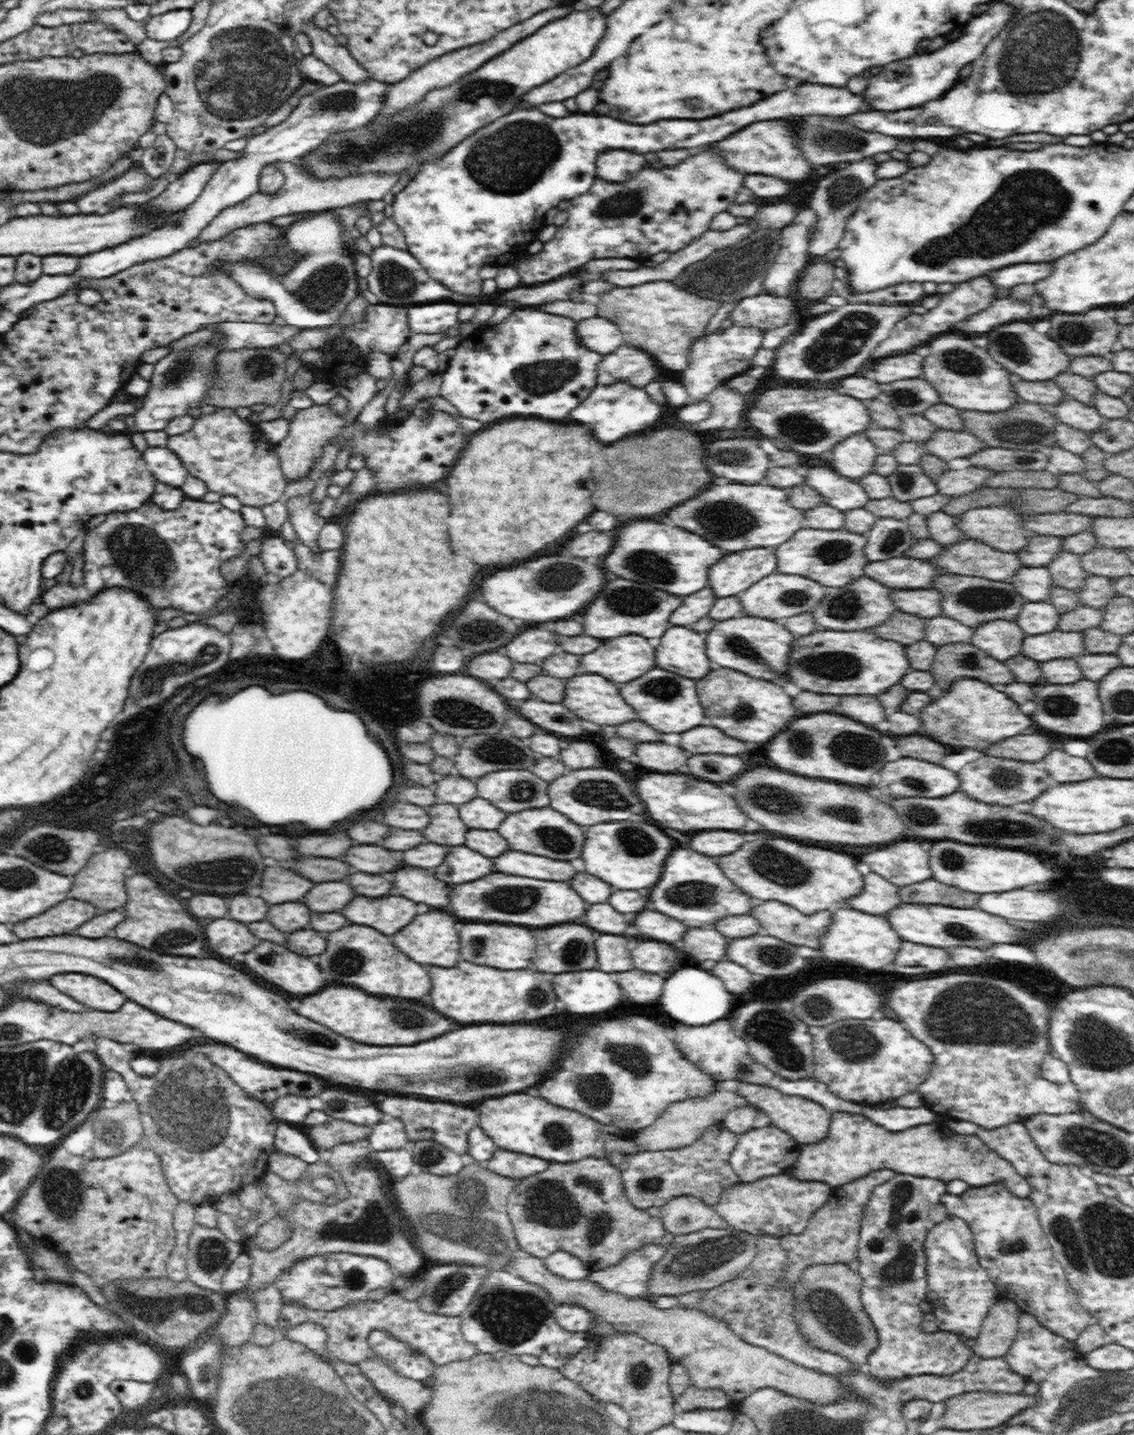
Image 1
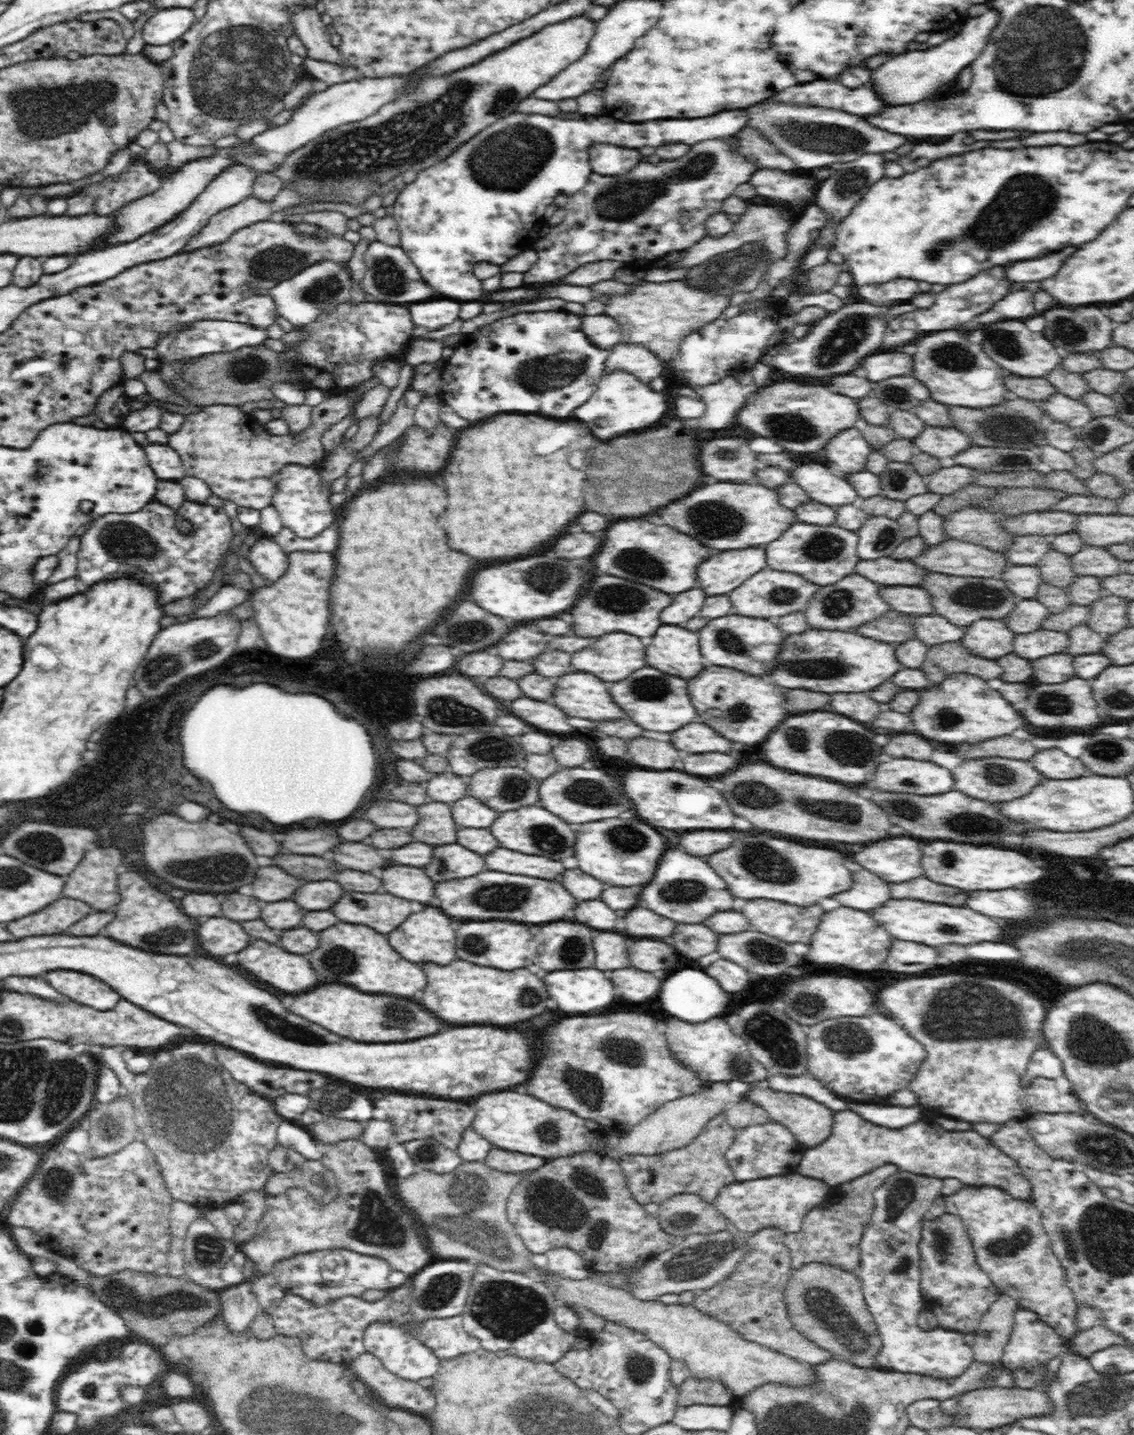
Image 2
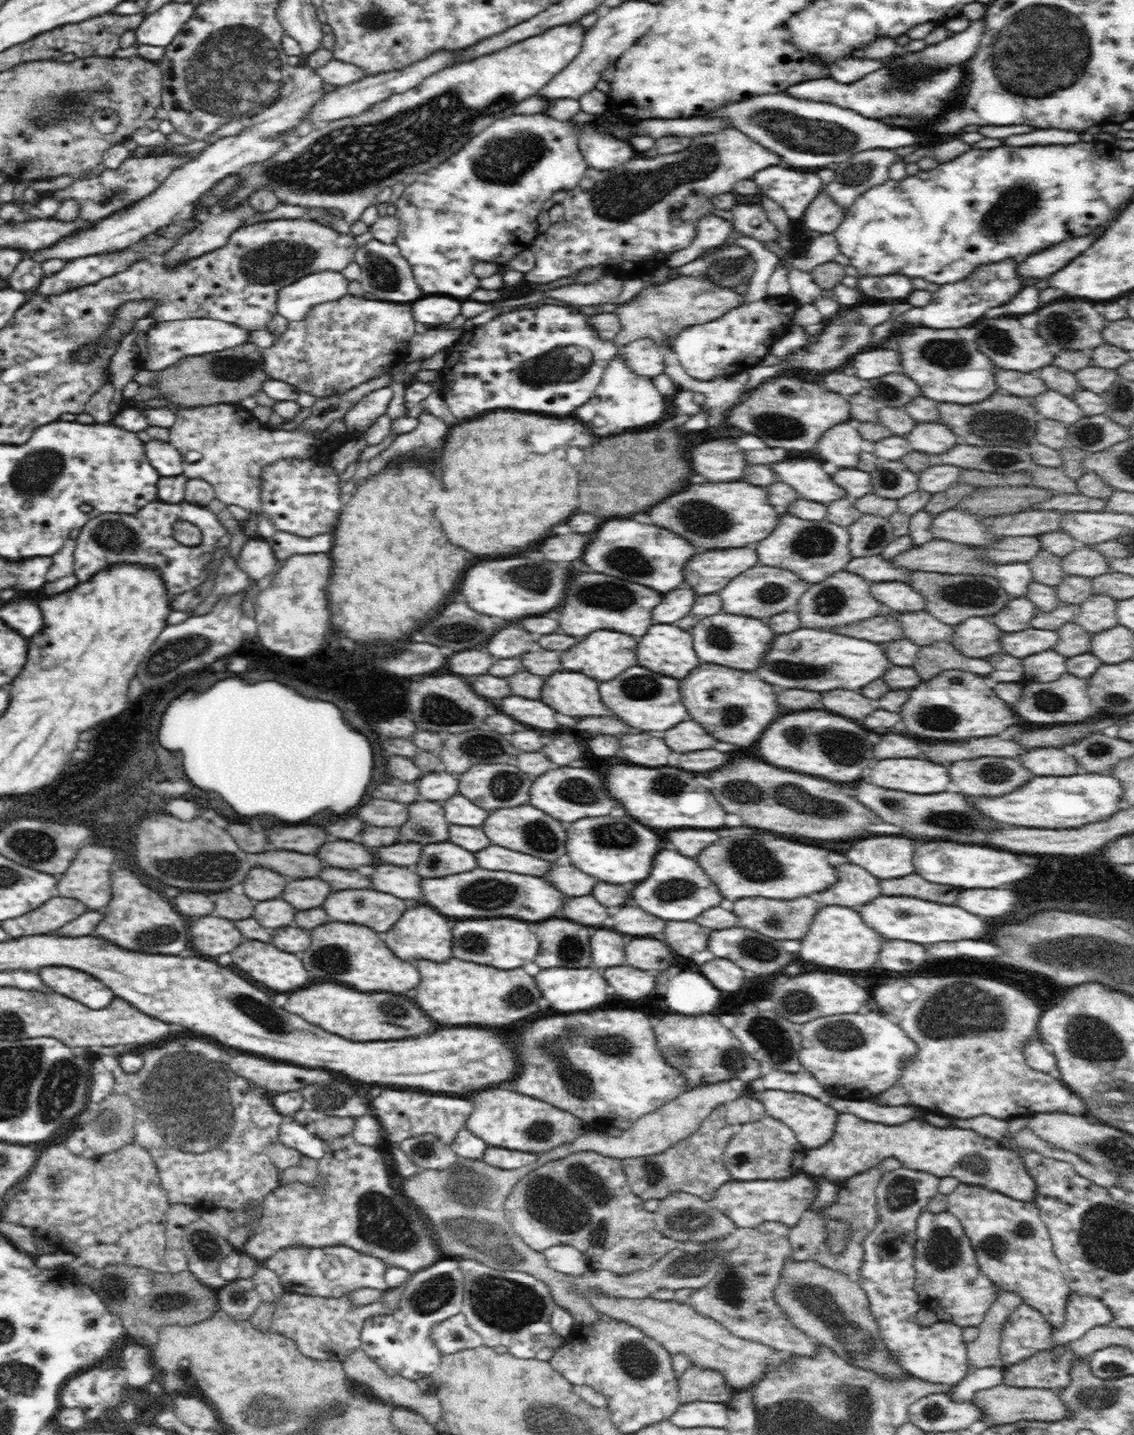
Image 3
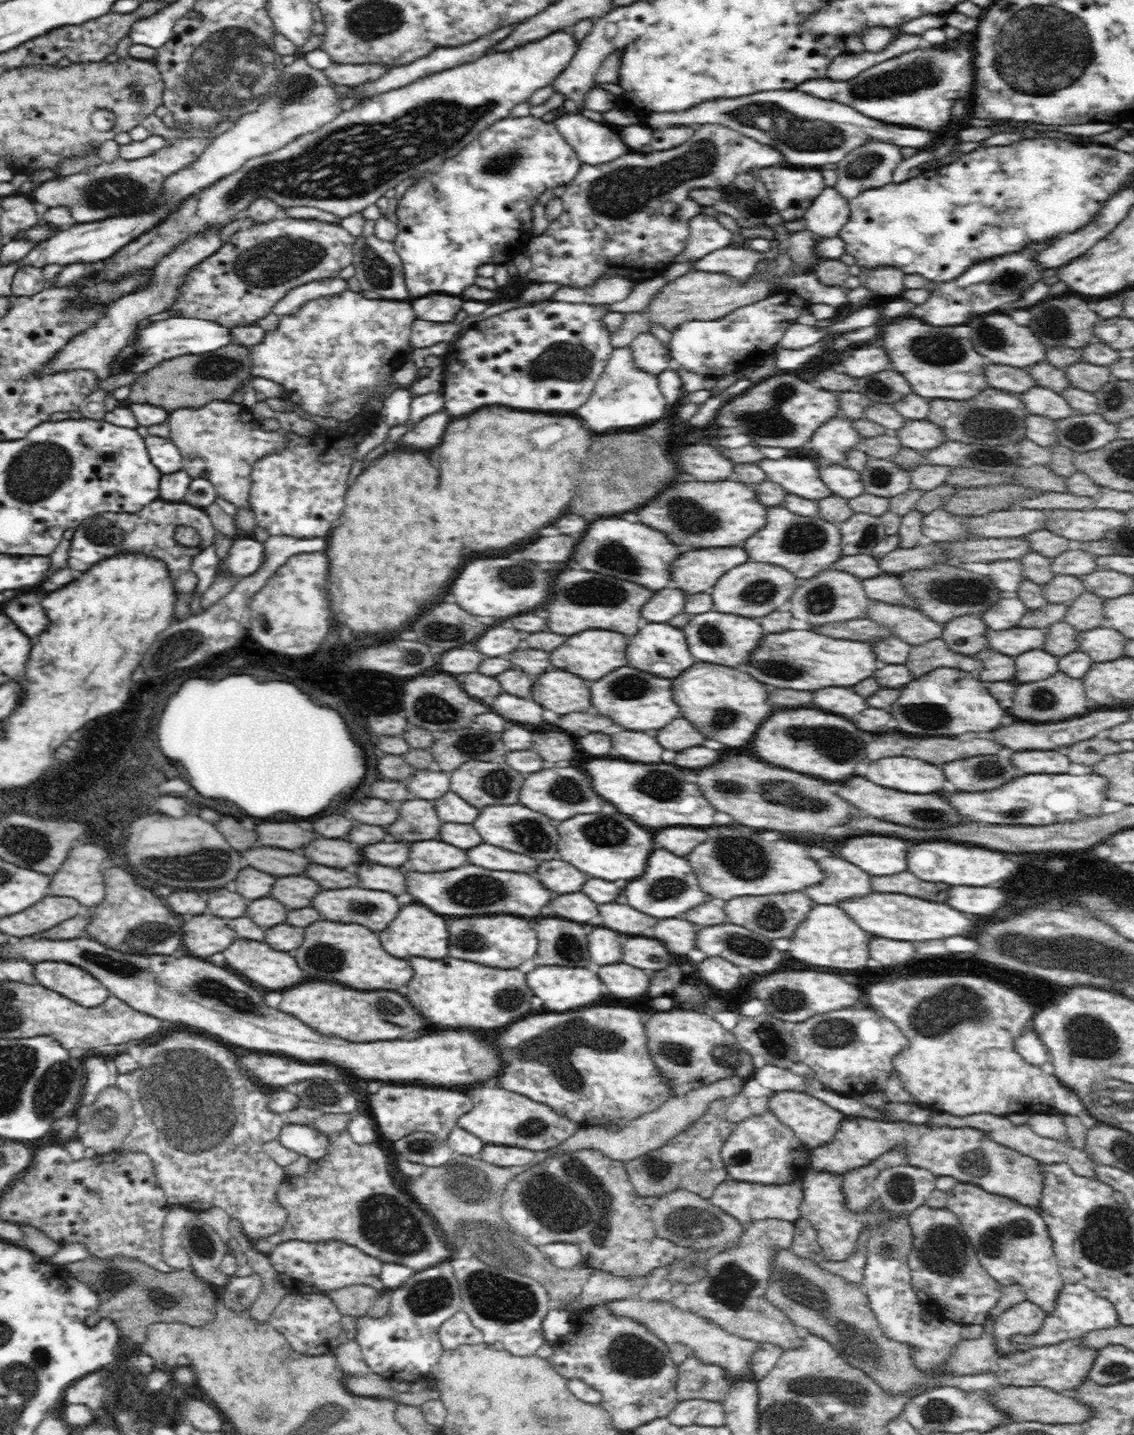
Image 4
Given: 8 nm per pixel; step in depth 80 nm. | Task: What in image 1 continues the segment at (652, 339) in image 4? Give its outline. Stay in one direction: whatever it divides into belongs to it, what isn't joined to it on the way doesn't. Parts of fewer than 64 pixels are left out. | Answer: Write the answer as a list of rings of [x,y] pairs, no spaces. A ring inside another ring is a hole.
[[[624,344],[599,360],[595,370],[596,382],[598,386],[612,386],[620,382],[644,388],[653,381],[660,367],[642,348]]]

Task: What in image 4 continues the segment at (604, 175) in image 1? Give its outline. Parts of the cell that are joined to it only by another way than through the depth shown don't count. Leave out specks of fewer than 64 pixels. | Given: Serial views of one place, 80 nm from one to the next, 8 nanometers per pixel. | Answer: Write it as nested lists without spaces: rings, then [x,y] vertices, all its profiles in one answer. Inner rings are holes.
[[[582,114],[567,115],[554,121],[583,164],[600,166],[618,160],[628,152],[618,134],[586,120]]]

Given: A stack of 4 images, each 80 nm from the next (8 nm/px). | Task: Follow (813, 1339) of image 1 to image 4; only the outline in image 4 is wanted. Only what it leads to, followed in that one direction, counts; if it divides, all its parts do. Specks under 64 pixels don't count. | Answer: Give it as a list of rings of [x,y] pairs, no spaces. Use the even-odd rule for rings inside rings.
[[[780,1250],[774,1260],[774,1277],[770,1280],[770,1288],[766,1290],[766,1299],[779,1308],[800,1329],[804,1328],[809,1334],[819,1336],[829,1342],[835,1351],[854,1368],[868,1374],[878,1385],[888,1389],[890,1393],[903,1393],[916,1385],[930,1385],[933,1380],[923,1372],[917,1372],[911,1363],[911,1348],[905,1344],[891,1342],[883,1335],[873,1310],[869,1307],[869,1298],[860,1284],[844,1279],[836,1272],[823,1269],[814,1261],[800,1258],[790,1250]]]

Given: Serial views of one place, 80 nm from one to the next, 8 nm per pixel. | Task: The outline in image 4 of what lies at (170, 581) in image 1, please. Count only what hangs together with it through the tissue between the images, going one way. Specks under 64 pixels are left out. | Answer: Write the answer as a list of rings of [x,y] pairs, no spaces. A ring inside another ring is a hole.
[[[158,498],[136,513],[103,513],[86,518],[75,529],[72,537],[72,550],[70,550],[70,566],[78,572],[88,572],[94,564],[118,556],[118,554],[142,554],[160,560],[168,576],[172,580],[174,592],[186,595],[186,592],[194,592],[198,586],[198,576],[192,570],[192,560],[202,550],[206,550],[216,536],[221,534],[212,526],[210,516],[204,508],[198,508],[188,503],[171,503]],[[178,524],[196,526],[196,530],[202,534],[202,548],[186,548],[180,546],[174,540],[174,530]]]

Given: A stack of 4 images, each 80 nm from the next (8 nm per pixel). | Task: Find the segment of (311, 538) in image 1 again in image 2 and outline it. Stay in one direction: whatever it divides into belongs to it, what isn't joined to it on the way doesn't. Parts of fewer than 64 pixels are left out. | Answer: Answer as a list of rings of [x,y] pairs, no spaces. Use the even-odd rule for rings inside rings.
[[[292,464],[285,466],[280,472],[281,474],[275,477],[275,484],[280,484],[281,488],[272,498],[272,505],[278,507],[284,527],[292,529],[300,538],[316,538],[336,518],[332,514],[332,508],[328,508],[331,492],[320,487],[320,475],[317,469]]]

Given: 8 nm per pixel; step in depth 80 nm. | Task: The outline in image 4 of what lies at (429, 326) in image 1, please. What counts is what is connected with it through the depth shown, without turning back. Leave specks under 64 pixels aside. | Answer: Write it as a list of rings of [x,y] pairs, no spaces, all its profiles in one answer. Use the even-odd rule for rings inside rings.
[[[423,296],[410,302],[416,318],[426,322],[454,322],[454,316],[460,312],[462,300],[454,296]]]

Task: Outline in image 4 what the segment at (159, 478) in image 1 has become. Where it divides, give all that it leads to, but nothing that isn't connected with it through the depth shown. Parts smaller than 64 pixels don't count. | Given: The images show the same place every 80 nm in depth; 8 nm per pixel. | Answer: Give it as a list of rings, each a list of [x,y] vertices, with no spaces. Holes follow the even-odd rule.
[[[148,436],[145,438],[145,446],[152,465],[161,475],[172,475],[182,470],[182,454],[169,438]]]

